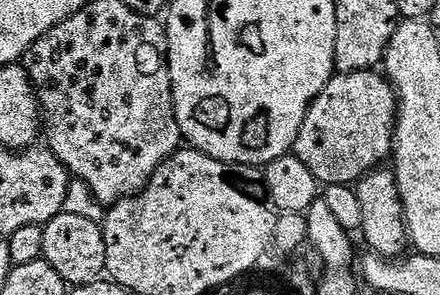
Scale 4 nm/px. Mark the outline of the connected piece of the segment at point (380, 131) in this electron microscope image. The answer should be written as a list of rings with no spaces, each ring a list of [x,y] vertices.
[[[352,69],[349,75],[337,73],[308,107],[294,153],[314,173],[317,184],[355,184],[393,154],[396,90],[383,74],[376,73],[372,69]]]

